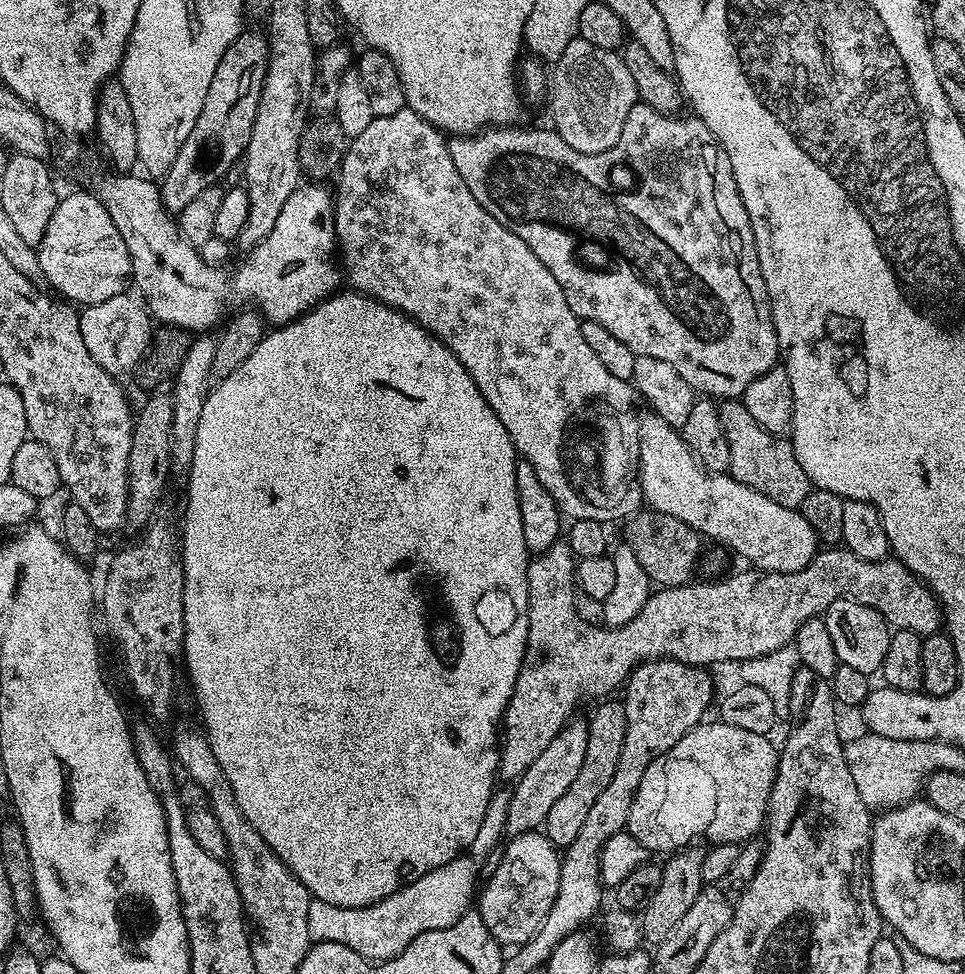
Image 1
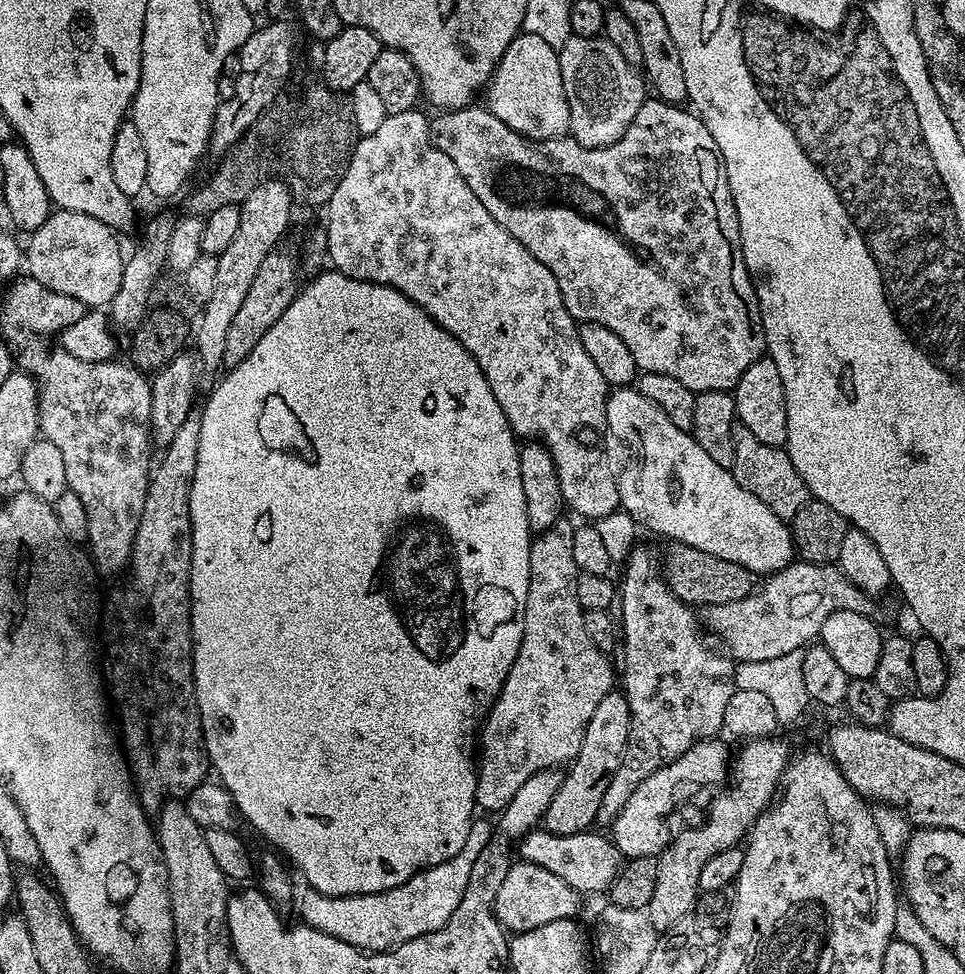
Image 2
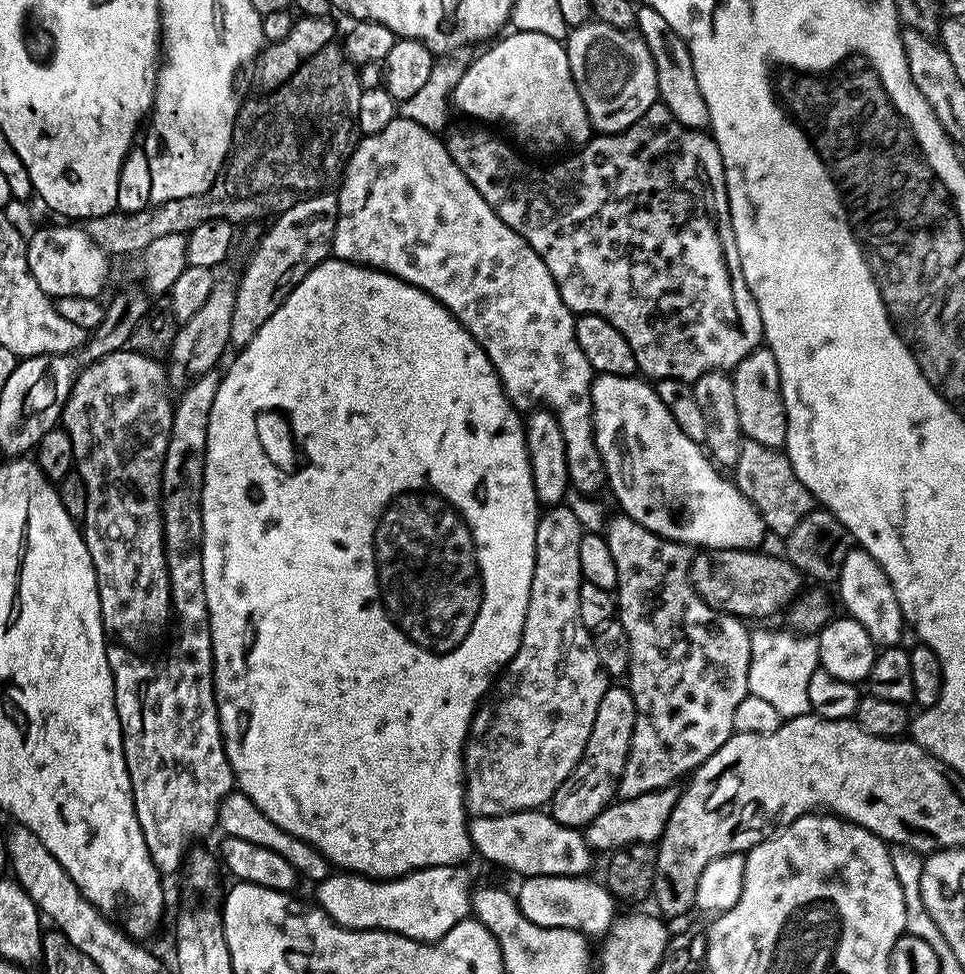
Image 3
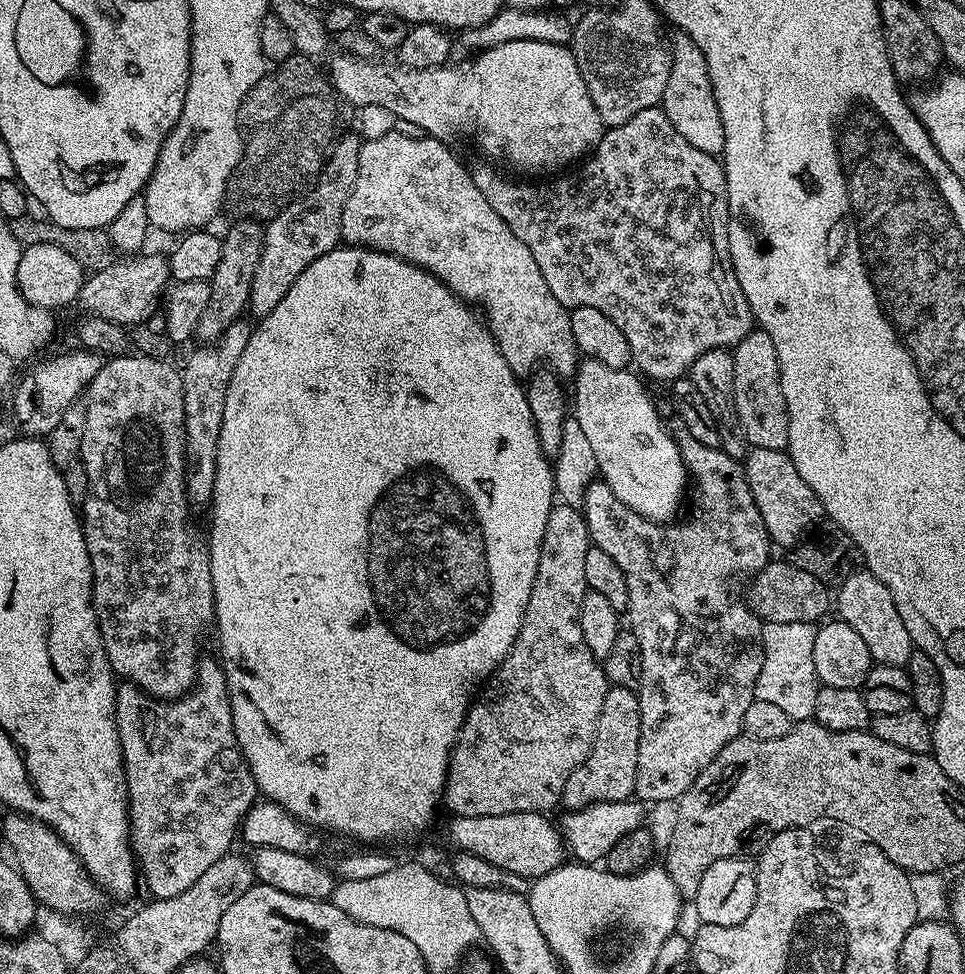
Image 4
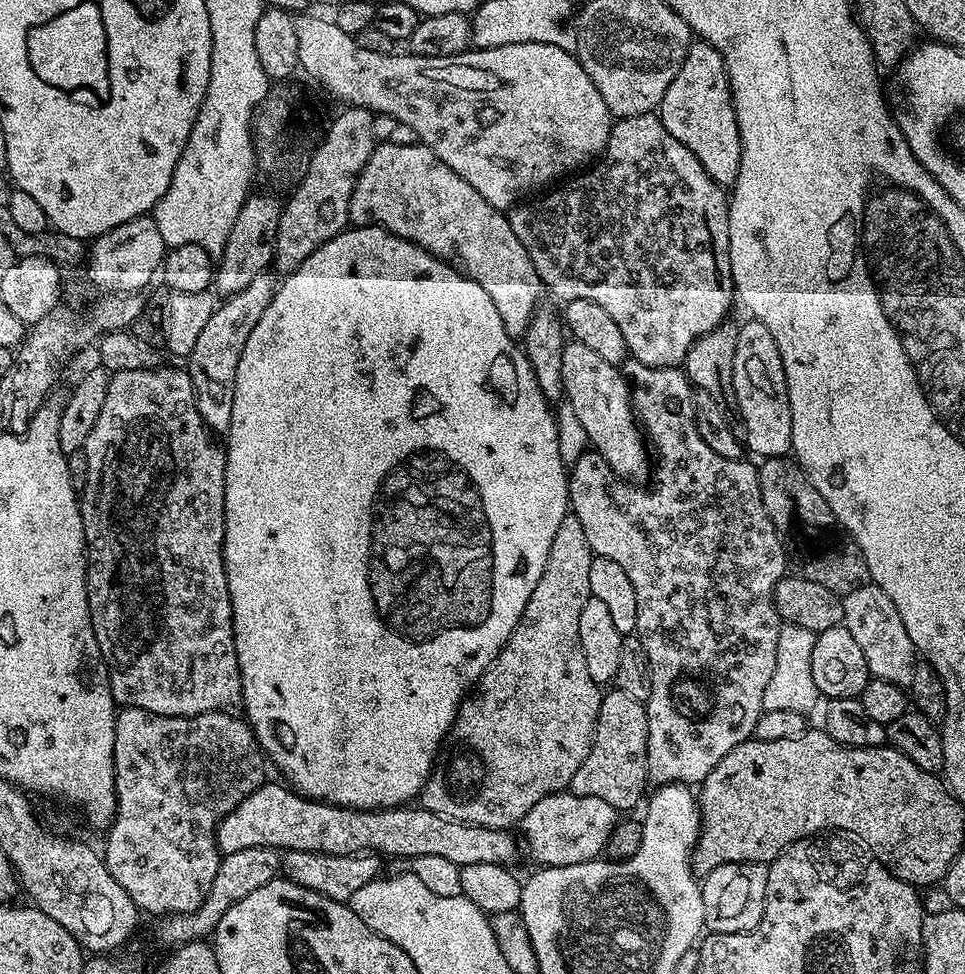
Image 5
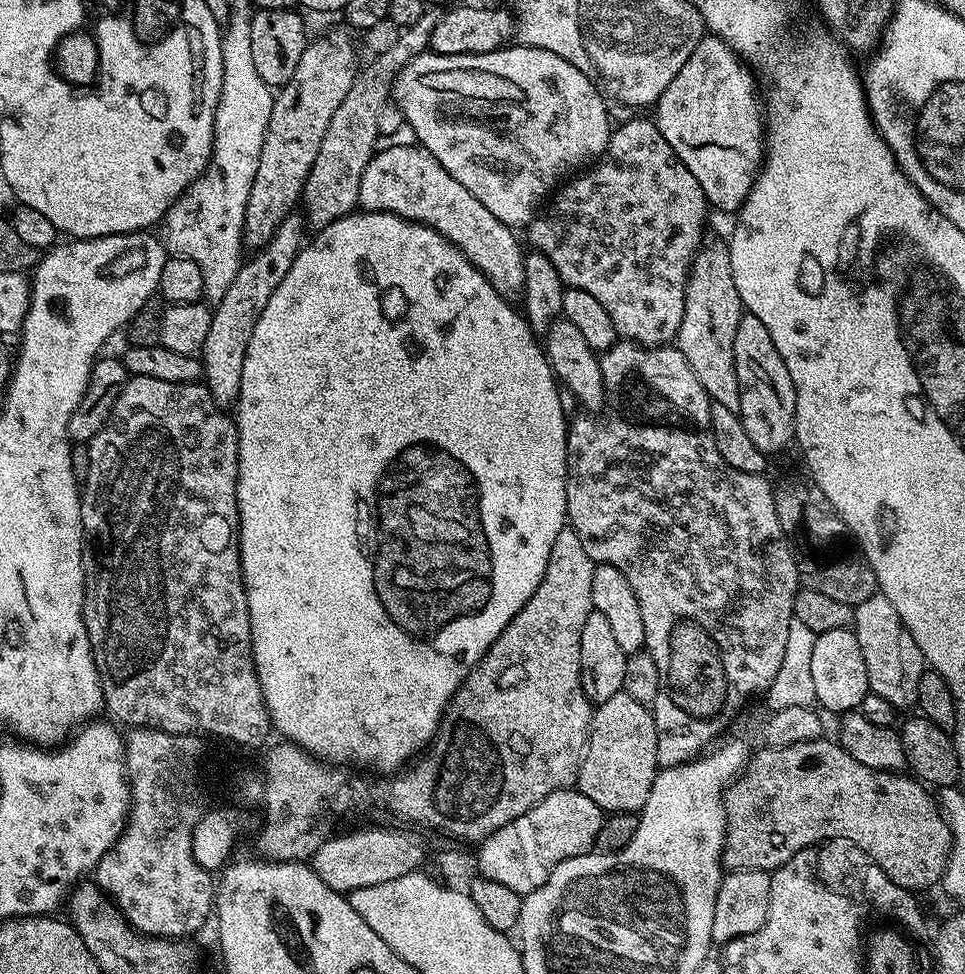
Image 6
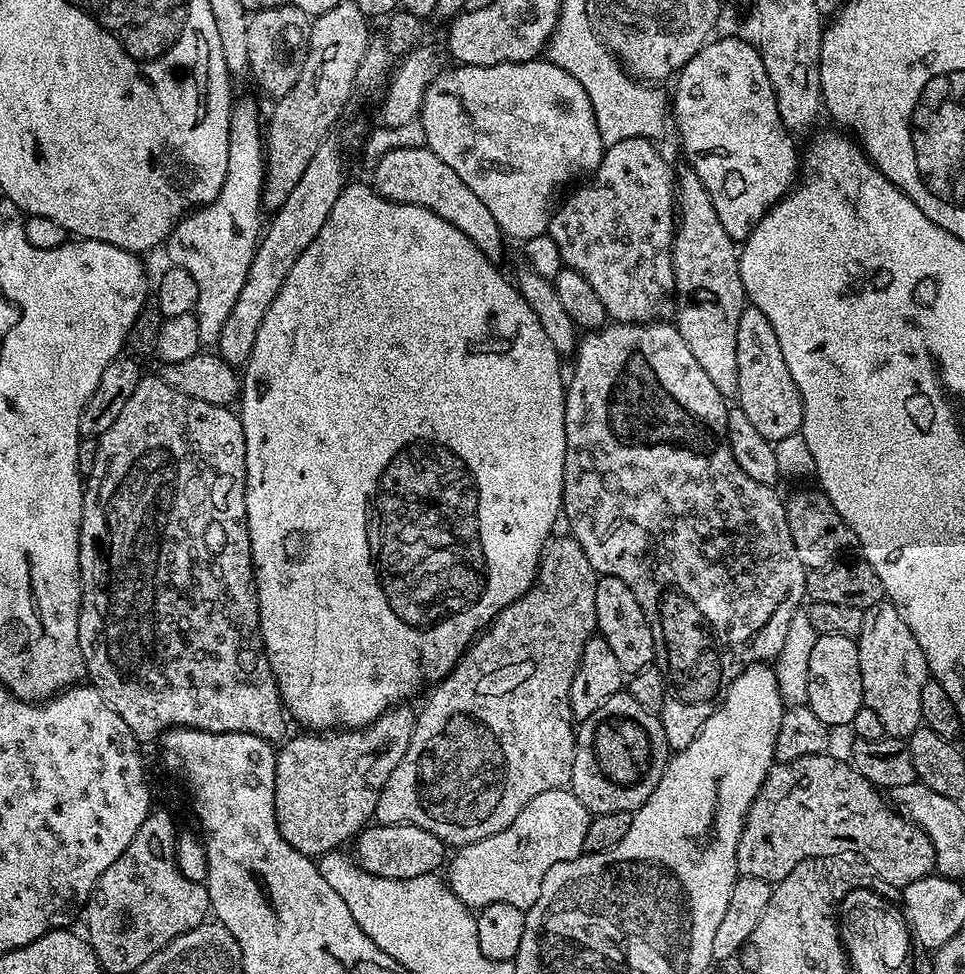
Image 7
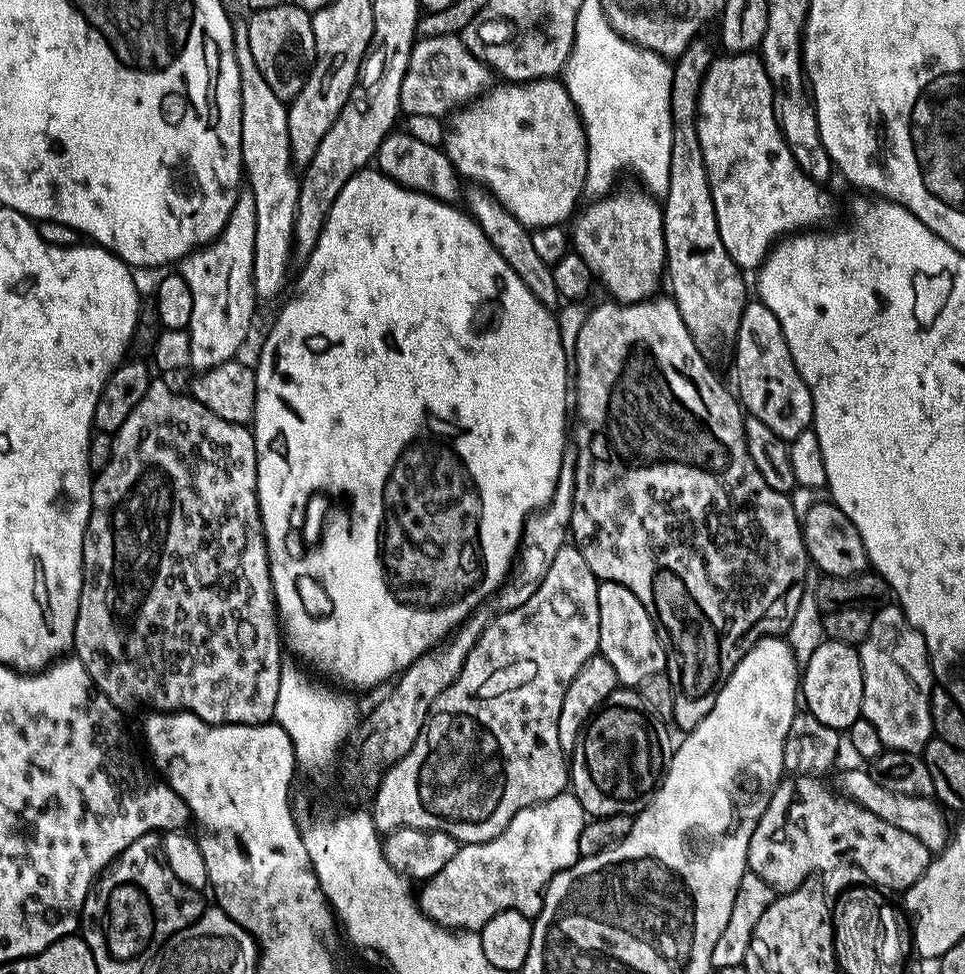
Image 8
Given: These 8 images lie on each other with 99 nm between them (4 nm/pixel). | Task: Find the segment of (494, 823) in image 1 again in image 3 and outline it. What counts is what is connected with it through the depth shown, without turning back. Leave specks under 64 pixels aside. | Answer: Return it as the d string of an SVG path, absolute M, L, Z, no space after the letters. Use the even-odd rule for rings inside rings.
M458 864L434 866L400 876L396 880L373 880L371 876L358 876L340 870L315 885L314 900L329 918L338 922L338 926L343 928L382 930L405 936L411 940L431 942L442 939L450 930L454 930L454 926L458 926L458 922L469 919L472 911L474 882L468 877L466 869L467 867Z

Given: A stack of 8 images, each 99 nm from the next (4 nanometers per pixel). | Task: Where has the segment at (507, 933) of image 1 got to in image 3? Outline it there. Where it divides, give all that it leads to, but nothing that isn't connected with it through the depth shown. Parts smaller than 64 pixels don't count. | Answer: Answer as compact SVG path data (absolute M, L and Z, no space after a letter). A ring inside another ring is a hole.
M529 876L519 881L520 889L514 895L522 915L540 927L564 927L566 930L583 932L588 938L603 937L618 916L618 901L603 883L595 884L592 878L582 876Z

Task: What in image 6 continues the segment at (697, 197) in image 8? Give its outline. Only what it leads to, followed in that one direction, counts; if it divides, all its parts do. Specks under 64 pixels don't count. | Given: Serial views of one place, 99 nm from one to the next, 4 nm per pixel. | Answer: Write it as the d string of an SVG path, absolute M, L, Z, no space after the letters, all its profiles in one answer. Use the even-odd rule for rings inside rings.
M723 239L711 240L696 253L692 271L688 274L682 326L674 346L682 358L686 358L690 370L694 370L694 378L702 382L702 390L706 390L708 399L718 406L726 406L726 410L739 412L740 387L734 366L734 334L738 322L746 315L746 309L738 298L738 286L734 286L727 243Z

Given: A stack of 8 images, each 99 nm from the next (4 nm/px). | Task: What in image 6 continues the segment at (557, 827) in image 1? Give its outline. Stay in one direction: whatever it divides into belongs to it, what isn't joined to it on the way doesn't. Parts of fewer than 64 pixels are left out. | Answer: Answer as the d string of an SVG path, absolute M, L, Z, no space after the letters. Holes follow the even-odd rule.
M625 692L614 694L614 698L595 705L588 731L588 748L584 751L580 777L575 783L579 792L586 794L586 798L604 809L605 813L639 813L654 786L659 768L658 730L649 705L634 702L634 698Z

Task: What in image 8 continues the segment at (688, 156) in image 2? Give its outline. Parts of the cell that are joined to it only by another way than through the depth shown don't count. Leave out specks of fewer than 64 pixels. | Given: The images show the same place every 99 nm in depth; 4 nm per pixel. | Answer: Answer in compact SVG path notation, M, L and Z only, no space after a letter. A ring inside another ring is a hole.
M639 187L636 188L628 188L625 192L616 190L611 194L604 194L606 196L594 201L593 204L586 205L587 203L585 203L575 213L570 224L571 247L582 258L582 262L586 262L586 266L590 266L599 287L601 284L612 295L609 297L613 301L622 304L637 304L643 300L653 299L659 293L656 291L660 288L660 280L662 284L665 279L668 262L666 242L664 241L664 209L661 201L659 199L656 201L652 197L655 195L649 194Z

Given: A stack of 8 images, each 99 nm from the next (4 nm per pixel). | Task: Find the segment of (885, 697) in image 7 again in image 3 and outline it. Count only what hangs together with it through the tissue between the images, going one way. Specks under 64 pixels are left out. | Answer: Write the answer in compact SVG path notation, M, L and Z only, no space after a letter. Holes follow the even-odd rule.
M853 546L846 554L840 567L840 604L843 611L853 620L862 625L862 630L870 634L870 638L881 649L894 648L901 643L900 640L906 633L904 615L898 606L898 598L894 598L894 586L890 586L890 578L874 562L872 555L859 546Z

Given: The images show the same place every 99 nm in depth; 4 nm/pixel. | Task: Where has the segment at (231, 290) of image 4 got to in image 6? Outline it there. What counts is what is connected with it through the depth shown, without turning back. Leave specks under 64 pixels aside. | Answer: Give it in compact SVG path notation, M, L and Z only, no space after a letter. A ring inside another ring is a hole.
M328 32L316 41L305 43L304 53L294 69L294 74L275 93L270 122L266 126L266 134L262 142L262 158L258 158L258 174L254 174L254 186L250 186L250 198L246 198L246 218L244 219L244 248L259 250L274 238L278 226L286 217L293 215L292 208L301 203L304 195L304 183L314 166L314 158L318 158L318 146L322 146L322 138L330 127L330 118L334 118L334 110L346 98L350 86L356 81L358 63L356 64L356 48L349 33Z

